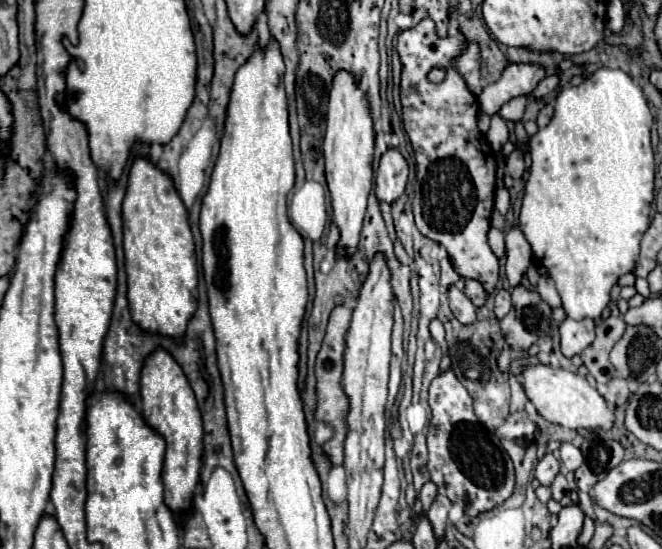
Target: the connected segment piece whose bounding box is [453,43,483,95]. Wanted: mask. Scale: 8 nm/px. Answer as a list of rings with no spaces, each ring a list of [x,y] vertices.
[[[467,43],[467,49],[463,51],[463,55],[459,55],[453,61],[453,65],[467,81],[471,93],[481,95],[483,87],[481,87],[481,75],[479,75],[479,47],[475,43]]]

